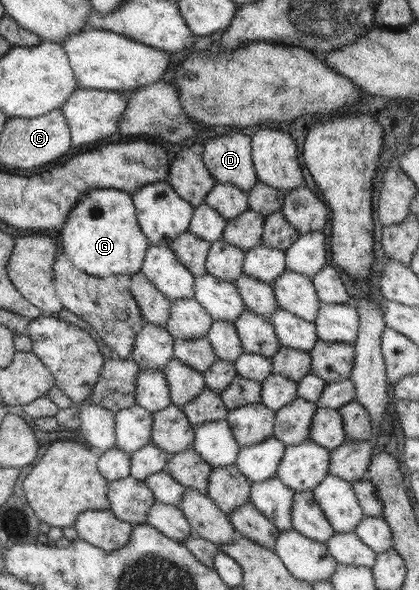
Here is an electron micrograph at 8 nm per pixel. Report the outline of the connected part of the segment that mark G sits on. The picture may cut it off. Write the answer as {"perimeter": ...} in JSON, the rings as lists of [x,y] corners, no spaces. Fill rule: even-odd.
{"perimeter":[[[93,189],[69,212],[61,230],[64,254],[73,266],[96,277],[132,275],[141,271],[150,242],[138,224],[132,196],[121,190]]]}

